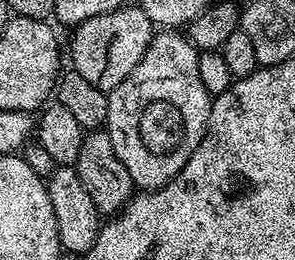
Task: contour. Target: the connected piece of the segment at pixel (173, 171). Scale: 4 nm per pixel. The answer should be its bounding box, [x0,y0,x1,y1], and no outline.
[104,32,212,190]

